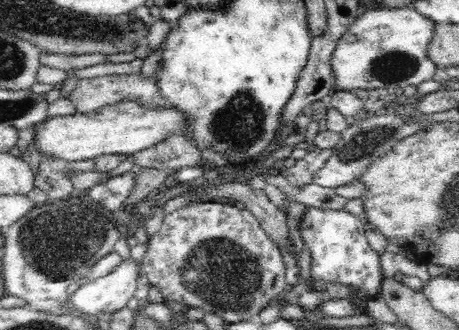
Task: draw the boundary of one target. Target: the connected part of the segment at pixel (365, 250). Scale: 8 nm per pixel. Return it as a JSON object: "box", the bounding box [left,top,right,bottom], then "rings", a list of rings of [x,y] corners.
{"box":[299,207,384,299],"rings":[[[309,207],[299,221],[299,232],[311,256],[311,279],[358,288],[368,299],[380,294],[384,280],[380,255],[369,244],[365,225],[343,210]]]}

